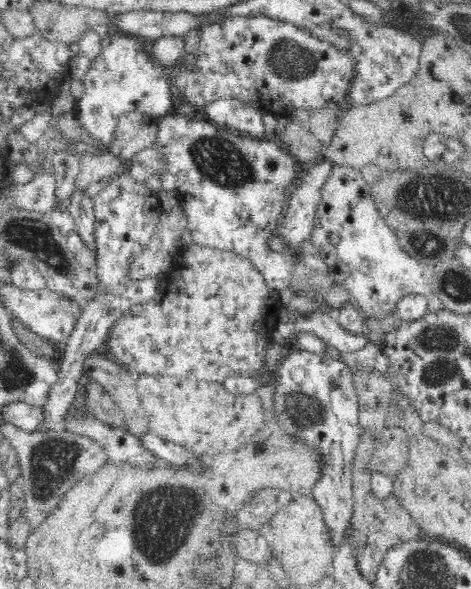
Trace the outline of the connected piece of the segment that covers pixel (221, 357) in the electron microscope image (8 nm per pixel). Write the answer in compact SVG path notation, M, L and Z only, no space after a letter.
M184 238L177 246L172 259L169 262L167 269L163 275L159 277L157 283L157 291L153 291L153 295L145 300L145 303L132 305L123 312L119 321L110 329L107 336L107 342L104 346L105 350L113 356L113 358L124 364L129 371L137 371L132 374L137 377L142 376L175 376L176 378L185 378L190 380L205 380L213 383L222 384L222 381L229 376L247 375L249 377L259 377L259 371L267 366L267 347L271 345L271 337L277 327L278 314L282 305L285 303L286 295L281 292L272 292L267 281L263 278L264 275L259 272L259 268L255 266L255 262L248 259L248 255L242 256L229 250L217 250L217 247L202 246L201 243L195 243Z

